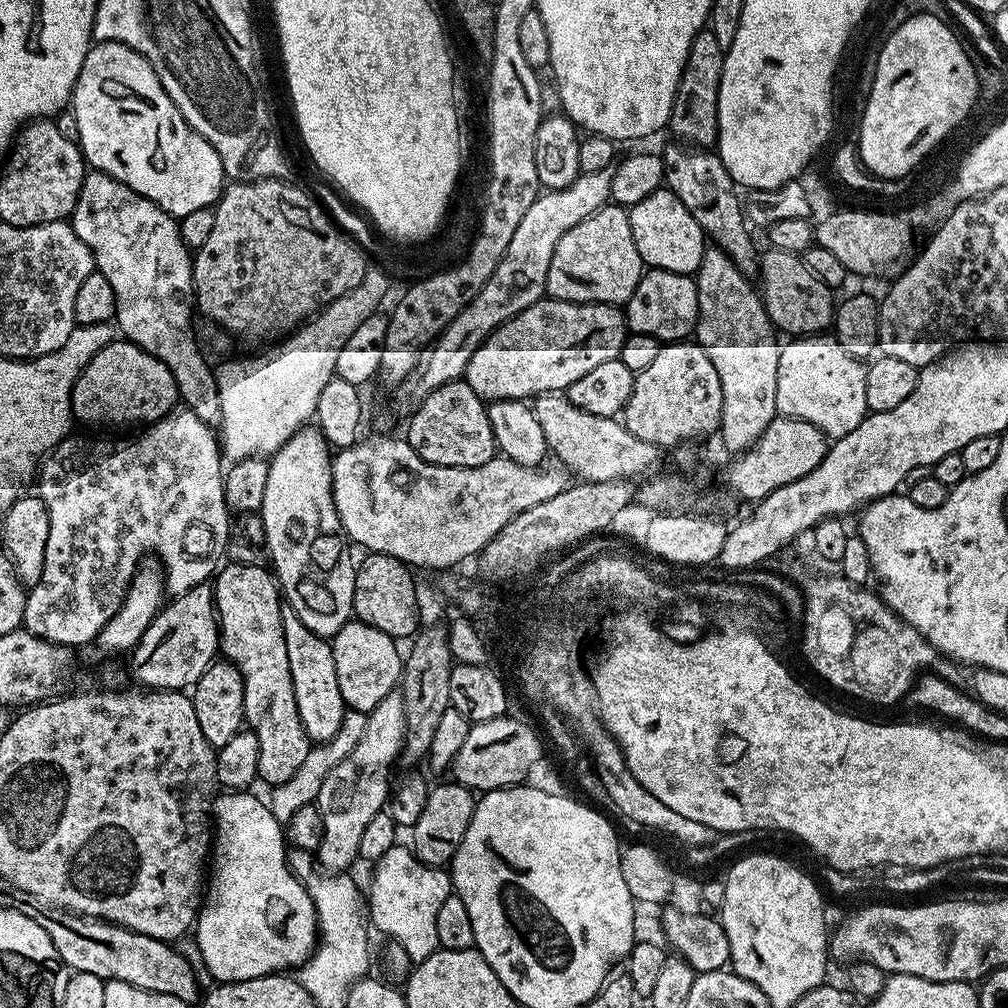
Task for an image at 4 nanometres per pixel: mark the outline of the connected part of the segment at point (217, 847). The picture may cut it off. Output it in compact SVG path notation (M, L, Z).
M228 790L217 795L214 800L214 843L210 848L210 883L206 888L200 911L194 925L194 936L196 932L196 948L200 951L200 960L208 967L208 972L213 976L213 981L233 984L239 980L250 978L262 978L273 974L283 973L285 970L295 969L306 963L315 951L318 941L316 910L311 902L310 894L304 886L303 880L288 868L287 856L289 849L286 847L286 832L282 822L274 818L271 807L264 804L256 796L251 796L248 790Z

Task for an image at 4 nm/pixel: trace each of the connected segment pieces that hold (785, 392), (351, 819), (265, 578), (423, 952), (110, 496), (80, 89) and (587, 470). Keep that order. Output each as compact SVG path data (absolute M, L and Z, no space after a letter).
M828 334L792 338L780 349L777 372L777 408L782 416L810 422L829 438L850 434L869 415L866 406L867 367L850 358L846 350Z
M393 690L389 696L382 698L375 710L367 713L367 717L366 730L358 746L354 746L354 754L330 770L318 797L320 813L324 815L318 864L329 873L343 873L352 868L352 863L357 863L360 855L358 842L362 842L366 822L370 822L374 814L385 811L394 784L392 763L401 759L404 750L404 731L408 727L404 717L404 699L399 691Z
M227 564L219 569L214 580L220 652L231 660L244 679L244 719L258 738L259 779L275 786L293 777L298 766L306 762L310 747L298 718L298 702L294 702L294 682L290 682L290 662L286 659L280 613L282 589L267 567Z
M397 846L386 850L386 854L382 854L382 858L375 861L372 872L372 889L366 892L366 908L372 911L372 920L370 916L370 924L373 929L377 928L384 936L389 936L389 941L395 942L398 946L402 946L402 950L406 950L409 961L419 962L430 958L430 954L434 954L440 948L438 942L438 910L442 907L442 902L446 902L446 898L453 895L451 875L443 867L433 867L431 864L423 864L411 847Z
M177 406L160 420L154 421L153 424L147 425L143 430L132 435L136 434L137 436L132 436L129 440L96 438L93 444L84 444L88 438L87 435L70 434L47 456L43 457L38 468L38 484L40 480L38 492L43 496L50 514L50 538L46 538L46 566L42 566L42 578L38 583L31 585L30 591L27 593L28 601L24 607L23 627L30 634L65 646L83 646L93 643L96 635L102 630L102 626L106 626L106 622L110 622L110 618L114 618L114 614L122 606L124 595L128 592L128 581L135 576L137 567L140 561L145 559L146 554L158 558L164 570L167 591L173 597L186 594L186 590L199 584L209 583L217 575L218 569L225 559L225 557L223 558L224 547L228 544L228 515L230 515L228 503L224 501L226 468L224 464L220 465L222 453L217 433L209 424L202 422L202 418L198 418L198 414L194 414L189 408Z
M105 40L88 49L86 62L82 62L78 82L72 89L70 111L78 122L78 143L89 169L113 176L177 218L194 210L212 208L220 199L226 177L214 146L184 121L166 94L158 74L154 74L154 66L130 46Z
M545 394L535 397L534 411L542 435L546 437L549 453L557 456L559 463L577 472L584 482L606 482L607 480L627 480L636 478L656 460L658 449L655 444L642 438L634 438L623 422L611 416L590 414L578 410L564 394Z

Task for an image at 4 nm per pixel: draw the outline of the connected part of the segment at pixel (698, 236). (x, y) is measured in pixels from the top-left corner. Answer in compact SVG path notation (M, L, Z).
M667 186L654 190L654 194L642 198L642 202L631 205L628 217L634 246L649 269L661 268L683 276L692 276L698 272L706 249L704 229L698 226L694 214L682 206L680 199Z

